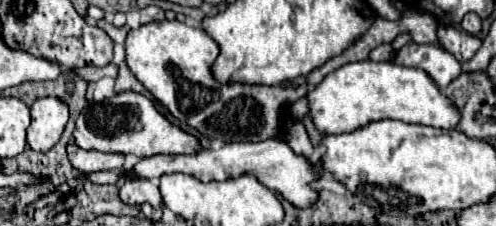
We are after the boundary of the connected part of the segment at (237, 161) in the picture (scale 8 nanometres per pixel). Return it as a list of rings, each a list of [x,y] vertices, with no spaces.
[[[263,140],[259,144],[239,144],[231,142],[219,150],[201,150],[195,156],[149,156],[141,158],[131,170],[127,178],[161,178],[163,174],[191,174],[193,178],[201,182],[211,182],[211,180],[235,180],[243,174],[255,176],[263,186],[267,186],[273,192],[279,192],[283,198],[287,198],[291,204],[305,208],[311,202],[317,200],[317,192],[309,186],[309,182],[319,178],[317,172],[319,166],[309,164],[303,156],[293,154],[293,150],[287,146],[283,140]]]

